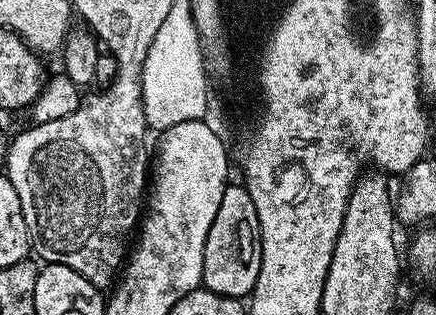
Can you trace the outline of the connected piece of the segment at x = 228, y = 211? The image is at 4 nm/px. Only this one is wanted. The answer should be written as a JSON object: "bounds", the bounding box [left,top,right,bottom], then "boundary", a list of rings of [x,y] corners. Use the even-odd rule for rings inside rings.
{"bounds":[202,186,261,298],"boundary":[[[228,186],[225,190],[221,206],[217,206],[217,218],[213,218],[213,226],[209,226],[209,238],[205,238],[202,287],[222,296],[247,298],[255,289],[261,262],[261,242],[249,194],[246,187],[238,187]]]}

